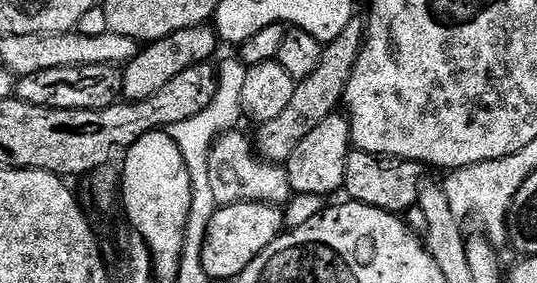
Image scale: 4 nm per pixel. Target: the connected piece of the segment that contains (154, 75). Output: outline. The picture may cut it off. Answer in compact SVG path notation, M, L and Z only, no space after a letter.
M210 26L185 29L181 33L173 33L156 43L148 43L138 52L131 62L122 68L123 83L121 79L121 95L127 103L139 103L143 99L153 97L153 93L161 93L169 81L173 81L179 73L206 64L207 59L215 51L217 36Z

